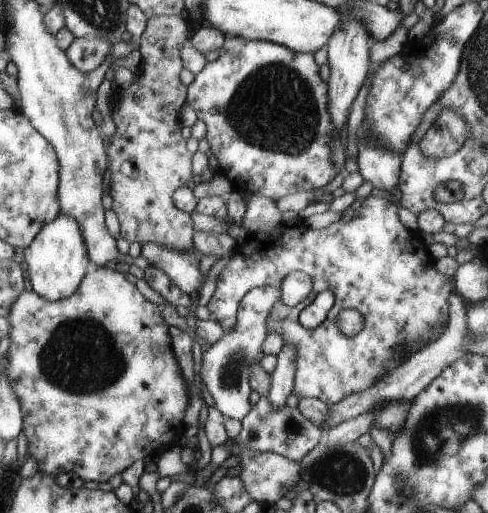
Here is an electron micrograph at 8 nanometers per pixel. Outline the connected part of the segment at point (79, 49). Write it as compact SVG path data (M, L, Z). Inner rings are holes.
M75 37L65 52L73 66L81 72L88 73L106 61L111 46L112 44L102 37Z

